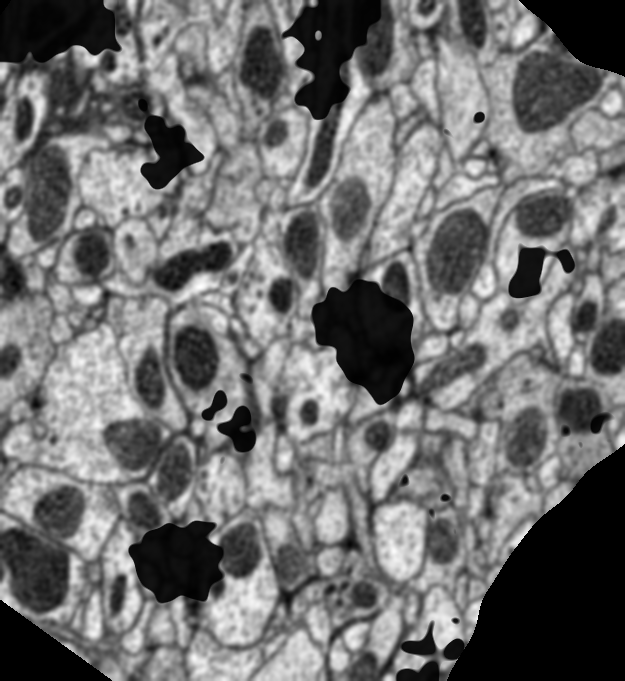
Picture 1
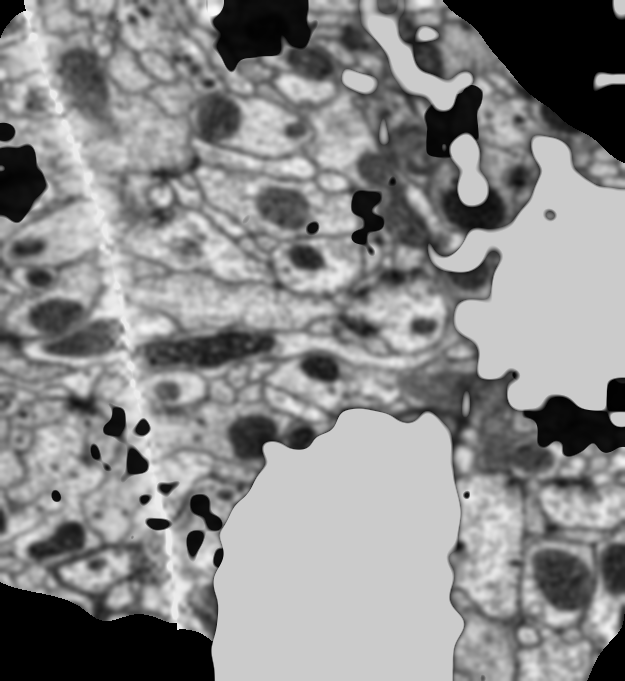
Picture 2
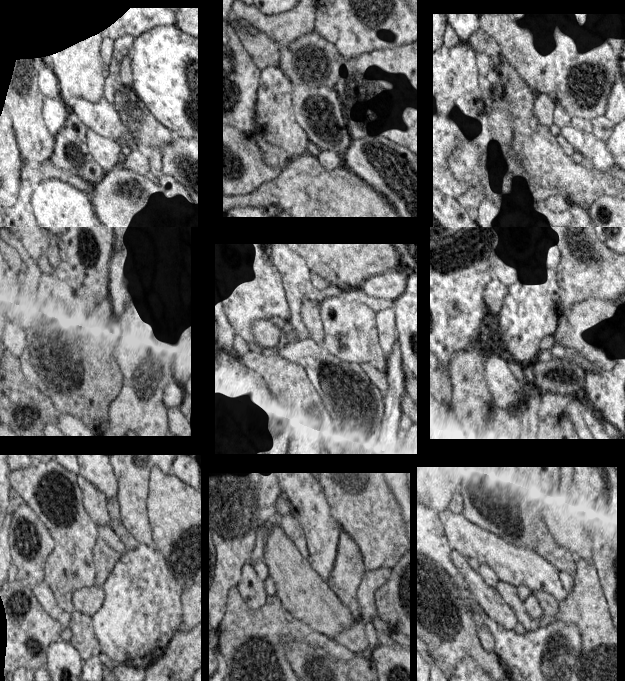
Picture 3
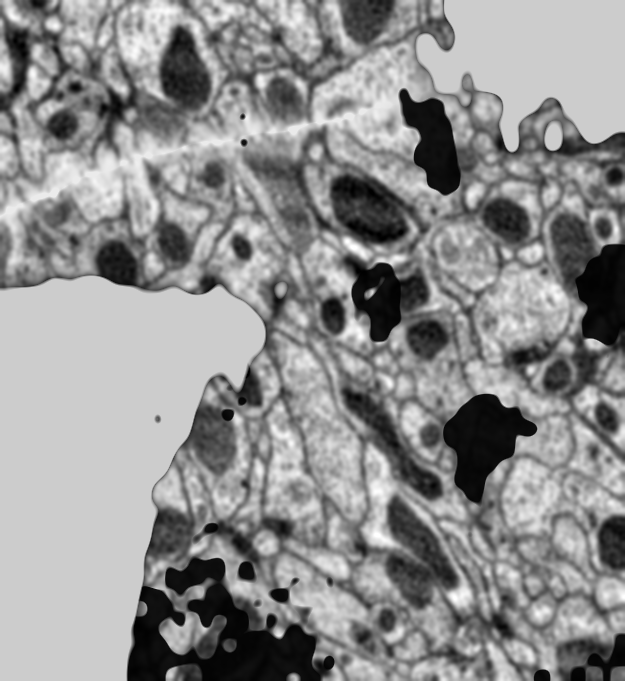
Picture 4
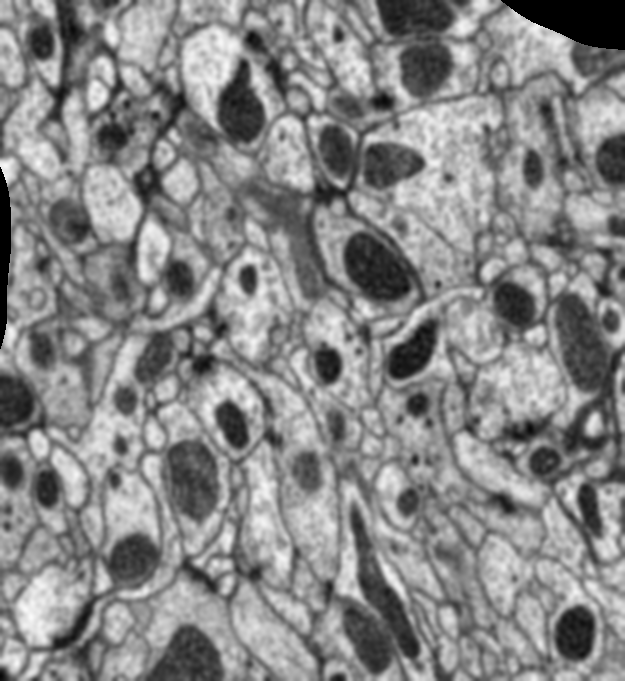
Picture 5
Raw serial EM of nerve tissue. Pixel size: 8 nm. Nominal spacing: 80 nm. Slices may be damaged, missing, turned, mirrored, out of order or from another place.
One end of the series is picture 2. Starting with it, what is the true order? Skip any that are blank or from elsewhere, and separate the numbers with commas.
2, 4, 5, 1, 3

